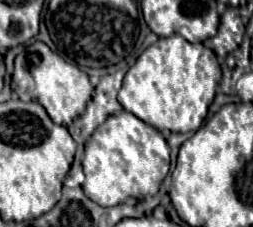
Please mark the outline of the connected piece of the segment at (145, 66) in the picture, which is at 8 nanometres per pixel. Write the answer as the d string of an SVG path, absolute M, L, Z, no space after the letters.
M181 35L161 37L149 45L127 71L119 91L119 103L125 111L151 123L159 131L197 131L207 117L207 109L221 81L221 67L211 49L203 43L189 43Z

